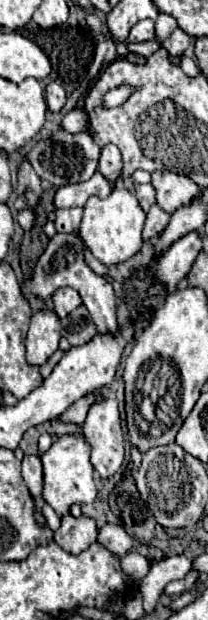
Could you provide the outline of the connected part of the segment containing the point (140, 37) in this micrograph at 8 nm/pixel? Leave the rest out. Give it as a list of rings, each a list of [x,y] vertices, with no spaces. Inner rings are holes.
[[[143,19],[131,27],[129,41],[131,43],[141,43],[141,41],[151,41],[155,39],[155,23],[153,19]]]

